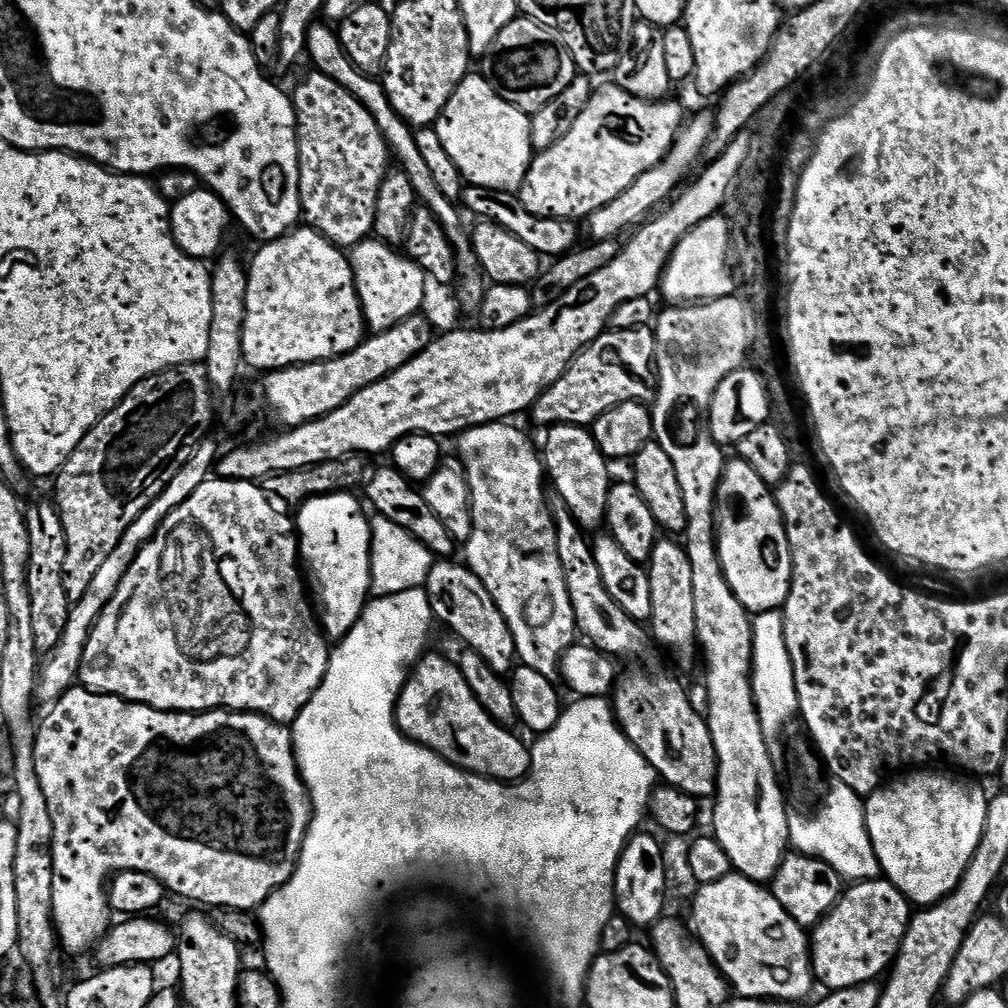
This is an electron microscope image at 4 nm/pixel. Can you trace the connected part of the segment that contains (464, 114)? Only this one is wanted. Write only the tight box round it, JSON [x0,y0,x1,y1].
[434,74,532,194]

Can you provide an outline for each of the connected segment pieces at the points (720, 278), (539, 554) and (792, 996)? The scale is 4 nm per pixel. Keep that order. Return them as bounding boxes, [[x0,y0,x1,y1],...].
[[658,214,738,305],[458,427,577,672],[692,874,814,1000]]

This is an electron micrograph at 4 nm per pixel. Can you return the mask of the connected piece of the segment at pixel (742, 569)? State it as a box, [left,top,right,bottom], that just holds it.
[716,459,792,613]

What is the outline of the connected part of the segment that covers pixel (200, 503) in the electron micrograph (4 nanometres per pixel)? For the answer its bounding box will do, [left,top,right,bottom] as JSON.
[79,478,330,725]

